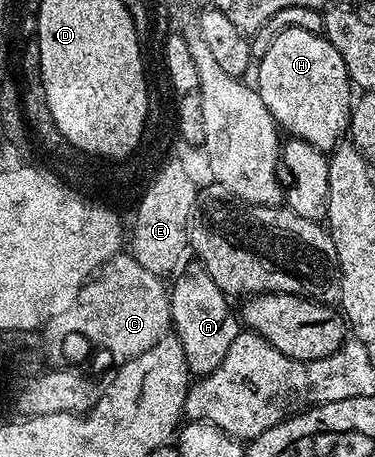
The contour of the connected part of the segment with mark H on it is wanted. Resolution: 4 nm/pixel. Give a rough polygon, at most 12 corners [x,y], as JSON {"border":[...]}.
{"border":[[281,31],[258,58],[276,125],[324,151],[353,86],[322,33]]}

